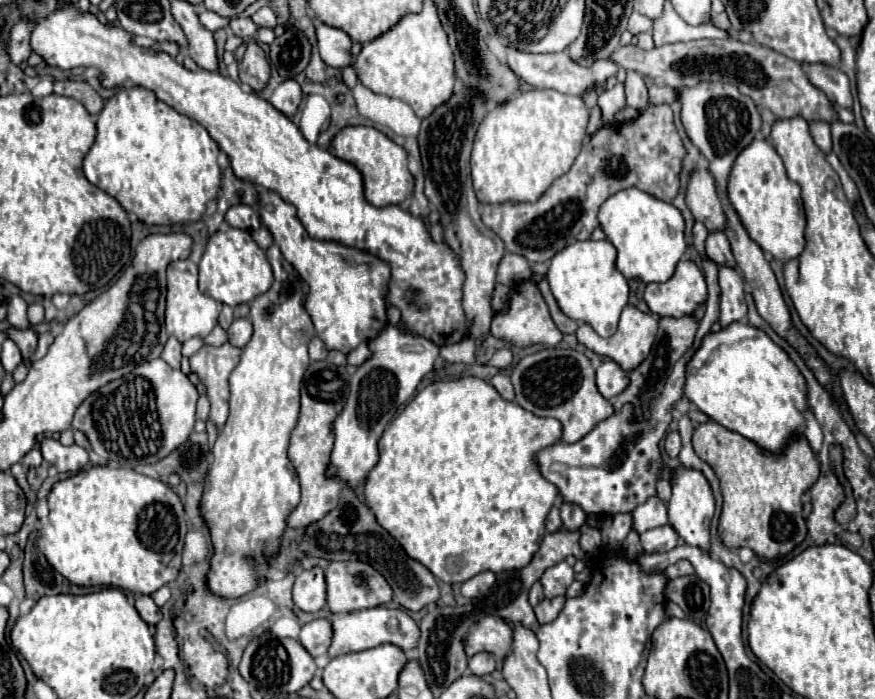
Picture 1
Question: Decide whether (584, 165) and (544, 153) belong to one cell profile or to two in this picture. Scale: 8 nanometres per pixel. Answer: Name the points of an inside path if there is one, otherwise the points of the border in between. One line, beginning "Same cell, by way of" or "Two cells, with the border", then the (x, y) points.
Two cells, with the border (484, 205), (502, 204), (508, 201), (536, 202), (545, 194), (557, 178), (569, 172), (577, 156), (580, 154), (582, 145), (587, 140), (587, 137)

